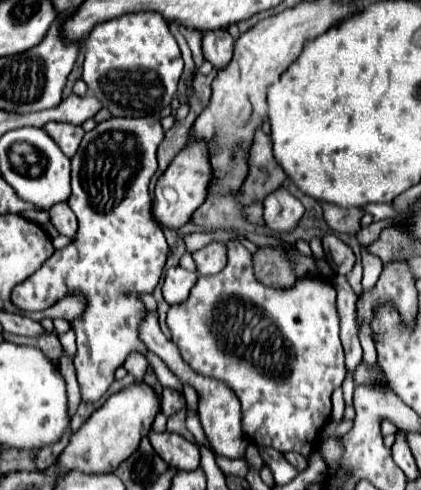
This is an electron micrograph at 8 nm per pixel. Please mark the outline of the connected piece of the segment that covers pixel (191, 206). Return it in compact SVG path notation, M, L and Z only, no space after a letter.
M193 139L193 143L187 143L171 161L167 171L157 179L155 185L155 205L153 215L159 223L171 229L179 229L185 225L197 207L203 205L203 201L209 195L213 183L213 167L209 163L209 149L207 141Z

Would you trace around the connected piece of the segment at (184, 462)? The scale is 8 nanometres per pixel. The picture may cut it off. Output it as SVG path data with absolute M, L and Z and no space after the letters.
M149 433L149 443L157 455L171 467L181 467L183 471L195 471L199 467L199 447L177 433Z

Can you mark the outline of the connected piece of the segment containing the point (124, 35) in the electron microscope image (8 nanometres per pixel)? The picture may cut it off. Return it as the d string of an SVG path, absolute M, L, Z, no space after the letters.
M155 11L127 13L99 23L85 39L83 81L115 117L159 115L177 93L183 59L163 15Z

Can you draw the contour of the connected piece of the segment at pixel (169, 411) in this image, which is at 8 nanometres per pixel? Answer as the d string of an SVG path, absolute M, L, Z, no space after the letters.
M163 389L161 395L161 409L165 413L165 417L173 417L179 409L185 407L185 397L173 389Z

